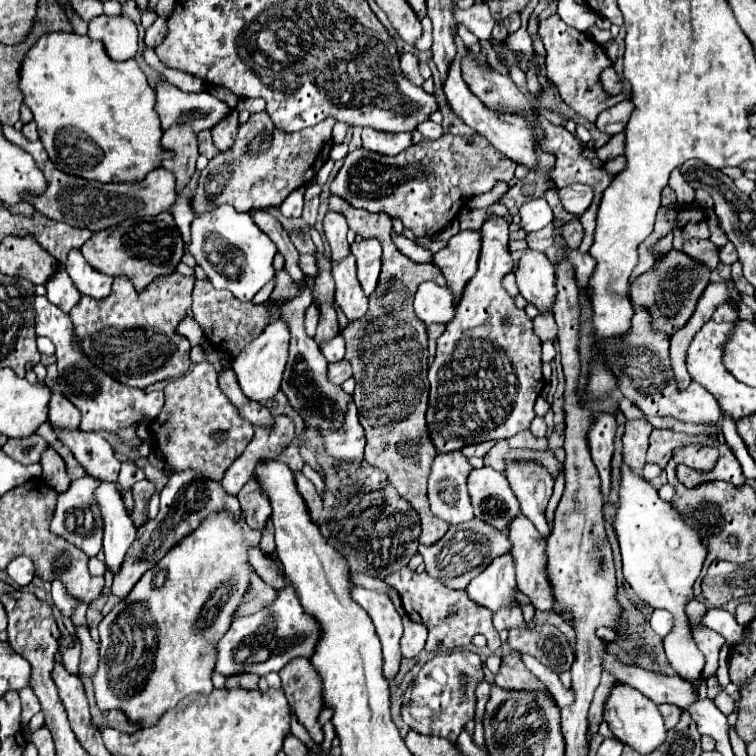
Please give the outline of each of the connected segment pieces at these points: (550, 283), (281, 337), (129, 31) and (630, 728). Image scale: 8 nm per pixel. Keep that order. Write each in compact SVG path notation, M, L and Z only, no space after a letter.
M523 250L515 268L519 294L541 312L551 310L555 298L555 270L549 258L537 250Z
M279 318L279 320L271 322L263 330L263 334L257 336L251 344L247 344L241 350L241 354L233 360L233 370L237 374L237 382L249 400L255 400L255 402L271 400L279 392L281 380L283 380L283 370L285 370L287 346L289 346L289 330L287 330L287 324Z
M97 16L89 22L89 38L101 40L105 44L107 54L113 60L127 60L133 58L137 52L137 26L135 22L125 16Z
M613 684L609 690L609 696L605 700L605 708L603 708L603 720L609 724L611 732L627 746L635 748L641 754L649 754L651 750L655 750L667 734L667 728L663 724L663 718L657 710L657 706L653 702L649 702L649 698L645 698L639 690L627 686L627 684Z

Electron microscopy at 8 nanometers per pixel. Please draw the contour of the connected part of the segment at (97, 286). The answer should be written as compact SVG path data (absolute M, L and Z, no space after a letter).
M71 250L67 256L67 264L65 264L67 274L71 276L75 288L91 298L105 298L111 292L111 282L113 278L109 278L107 274L101 274L99 270L93 270L81 250Z

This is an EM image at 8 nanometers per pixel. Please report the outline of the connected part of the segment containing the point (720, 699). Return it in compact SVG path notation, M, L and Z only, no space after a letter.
M719 692L719 694L715 696L715 700L713 700L713 702L715 702L715 706L717 706L723 714L731 714L731 712L735 710L733 698L731 698L731 696L727 696L727 694L721 694L721 692Z

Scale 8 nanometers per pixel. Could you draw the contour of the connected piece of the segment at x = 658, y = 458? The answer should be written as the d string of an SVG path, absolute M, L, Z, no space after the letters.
M653 430L649 436L649 450L647 450L647 462L659 464L661 468L667 466L671 460L671 454L675 448L683 446L689 438L685 434L675 434L671 430Z

